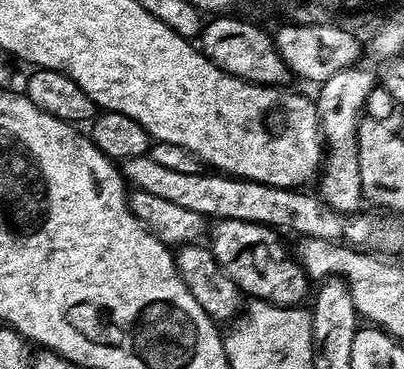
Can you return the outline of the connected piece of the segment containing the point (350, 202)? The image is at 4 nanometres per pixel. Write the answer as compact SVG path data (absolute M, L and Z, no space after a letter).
M354 65L335 73L326 83L316 88L317 122L323 132L323 143L327 148L324 156L324 170L320 172L319 198L328 207L342 213L353 213L363 203L361 182L359 181L359 161L357 160L357 126L363 118L365 102L373 88L378 86L379 75L369 67Z

